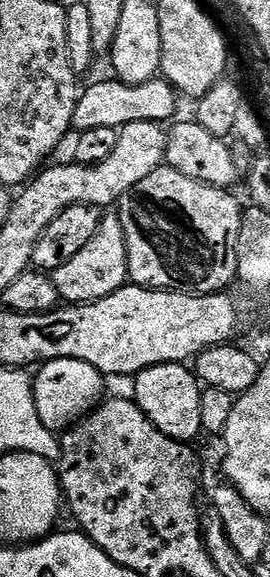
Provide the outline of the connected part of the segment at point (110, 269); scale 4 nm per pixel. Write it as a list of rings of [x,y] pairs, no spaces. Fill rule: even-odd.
[[[107,214],[100,218],[97,233],[93,233],[93,237],[89,237],[89,245],[85,245],[85,249],[81,249],[81,253],[69,257],[69,261],[65,261],[65,265],[50,272],[53,285],[64,304],[95,303],[98,299],[109,297],[122,287],[128,286],[125,229],[121,225],[118,214]]]

